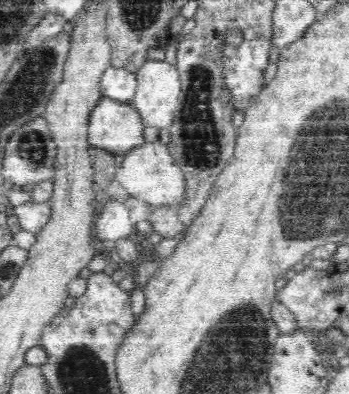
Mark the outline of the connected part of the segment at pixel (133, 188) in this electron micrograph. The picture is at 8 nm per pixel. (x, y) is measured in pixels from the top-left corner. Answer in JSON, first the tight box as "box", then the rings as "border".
{"box":[115,141,188,207],"border":[[[158,141],[144,143],[124,154],[121,166],[115,172],[118,183],[132,195],[132,200],[155,207],[179,207],[185,203],[188,182],[184,171],[170,154],[168,145]]]}

